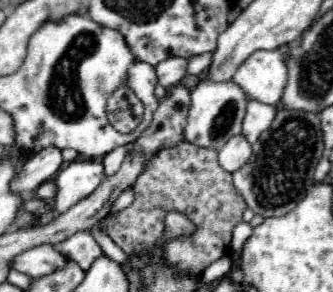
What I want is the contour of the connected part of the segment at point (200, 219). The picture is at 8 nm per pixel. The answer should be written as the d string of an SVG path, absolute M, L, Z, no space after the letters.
M180 142L172 148L164 148L146 164L132 190L134 202L126 210L118 212L114 218L104 218L100 222L100 228L126 254L140 254L148 248L158 246L160 234L164 230L162 220L166 210L184 212L198 226L198 232L194 236L172 240L160 248L162 256L172 266L200 276L206 266L230 252L232 228L242 222L246 202L234 190L232 174L226 174L218 166L214 150L198 150L198 146L190 146L190 142Z

